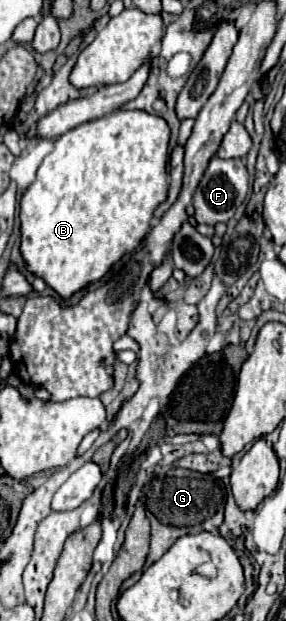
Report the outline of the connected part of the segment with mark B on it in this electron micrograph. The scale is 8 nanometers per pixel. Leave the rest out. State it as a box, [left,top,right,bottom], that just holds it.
[19,110,169,298]

